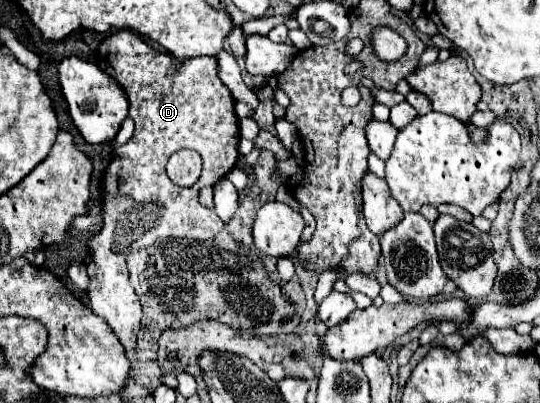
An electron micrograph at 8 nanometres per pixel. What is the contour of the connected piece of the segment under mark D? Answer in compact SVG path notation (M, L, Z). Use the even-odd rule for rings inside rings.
M121 29L113 35L109 35L99 45L97 65L113 79L117 75L117 83L123 87L123 91L127 93L127 99L129 99L129 109L131 109L131 117L135 121L135 131L133 131L131 141L127 141L125 145L113 147L111 161L109 161L109 165L105 169L105 177L103 177L103 191L99 193L99 199L97 199L97 205L99 205L101 217L103 217L103 227L97 235L93 235L87 241L83 265L85 265L87 277L89 277L87 295L89 295L93 313L107 321L107 325L115 331L115 335L119 337L121 345L127 351L133 351L135 341L137 341L139 323L141 323L141 305L139 305L137 293L133 291L133 287L129 283L125 257L127 257L127 253L149 247L157 239L163 239L163 237L211 239L223 229L223 221L217 217L217 213L199 205L197 193L201 187L215 185L219 179L225 177L225 173L229 173L229 169L235 167L237 157L239 157L239 151L237 151L239 121L235 115L235 99L217 75L217 57L193 57L193 59L185 61L181 69L173 69L173 61L167 53L153 49L149 43L145 43L145 39L141 35L133 33L131 29L129 31ZM179 149L195 149L203 157L203 173L201 173L199 181L191 187L175 185L167 177L167 171L165 171L167 159Z

